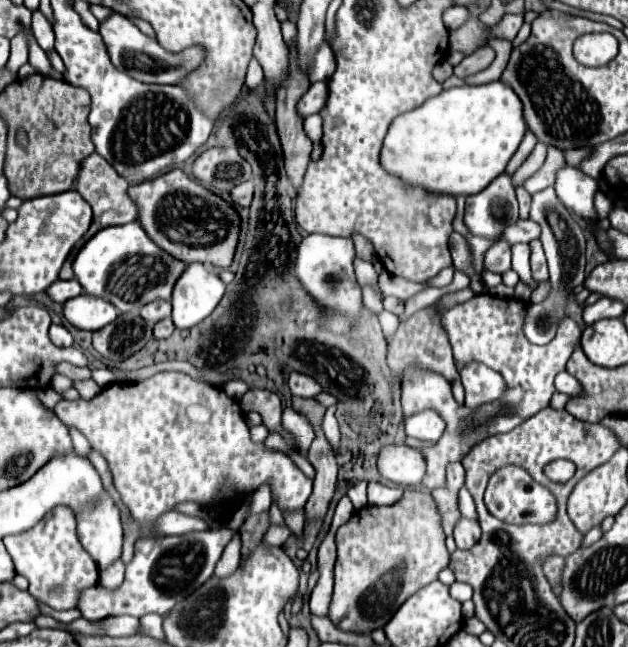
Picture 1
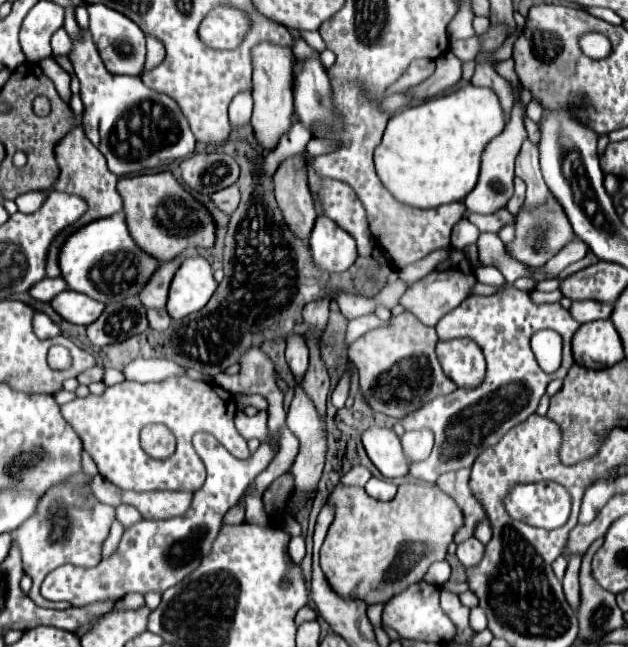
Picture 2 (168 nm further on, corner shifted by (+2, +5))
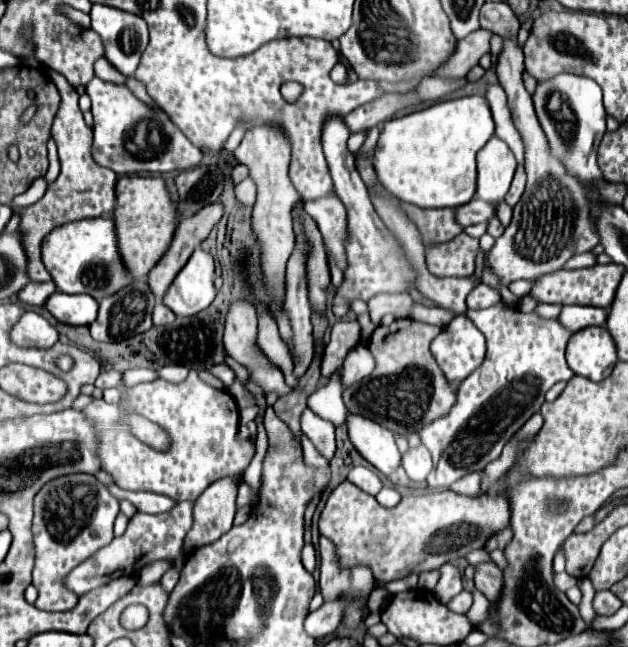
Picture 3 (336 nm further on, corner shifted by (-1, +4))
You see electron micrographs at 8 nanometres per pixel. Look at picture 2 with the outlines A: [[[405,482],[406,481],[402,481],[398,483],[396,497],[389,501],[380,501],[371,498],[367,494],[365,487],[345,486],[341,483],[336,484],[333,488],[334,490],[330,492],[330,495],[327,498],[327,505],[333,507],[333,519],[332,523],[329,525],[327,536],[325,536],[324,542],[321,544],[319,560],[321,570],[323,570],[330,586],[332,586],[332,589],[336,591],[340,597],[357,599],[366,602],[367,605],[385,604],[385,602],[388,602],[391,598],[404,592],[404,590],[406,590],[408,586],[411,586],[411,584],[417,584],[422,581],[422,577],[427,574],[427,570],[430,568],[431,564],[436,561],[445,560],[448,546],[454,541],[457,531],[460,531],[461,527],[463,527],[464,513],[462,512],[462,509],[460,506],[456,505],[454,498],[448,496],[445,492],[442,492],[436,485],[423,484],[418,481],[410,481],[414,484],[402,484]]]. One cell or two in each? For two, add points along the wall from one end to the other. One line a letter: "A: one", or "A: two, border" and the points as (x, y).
A: one

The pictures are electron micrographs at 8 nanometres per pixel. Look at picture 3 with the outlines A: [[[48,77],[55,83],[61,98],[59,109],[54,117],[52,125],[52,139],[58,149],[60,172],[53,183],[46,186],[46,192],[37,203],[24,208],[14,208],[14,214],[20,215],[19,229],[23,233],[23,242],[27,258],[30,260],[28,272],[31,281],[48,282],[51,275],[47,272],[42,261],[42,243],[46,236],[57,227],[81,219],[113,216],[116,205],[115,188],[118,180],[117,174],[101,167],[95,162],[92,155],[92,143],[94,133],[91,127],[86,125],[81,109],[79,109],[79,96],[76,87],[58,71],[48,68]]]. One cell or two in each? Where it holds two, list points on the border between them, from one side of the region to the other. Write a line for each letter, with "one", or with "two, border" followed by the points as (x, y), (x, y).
A: one

